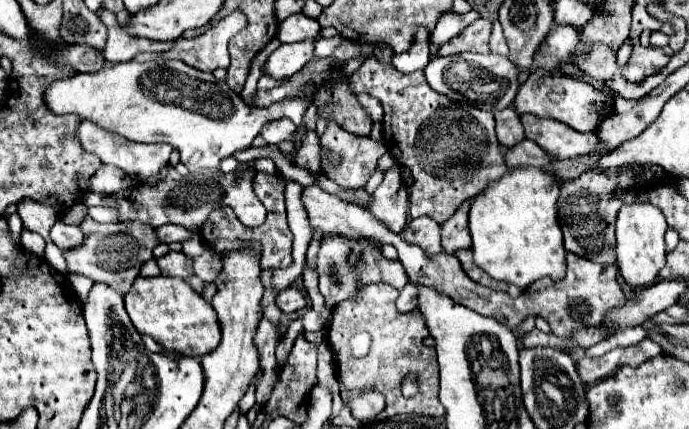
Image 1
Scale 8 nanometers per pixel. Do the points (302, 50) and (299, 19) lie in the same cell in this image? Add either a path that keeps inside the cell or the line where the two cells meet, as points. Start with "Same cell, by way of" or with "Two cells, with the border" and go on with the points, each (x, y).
Two cells, with the border (282, 44), (296, 43), (297, 41), (303, 41), (303, 39), (309, 40), (310, 38), (314, 38), (314, 40), (316, 40)

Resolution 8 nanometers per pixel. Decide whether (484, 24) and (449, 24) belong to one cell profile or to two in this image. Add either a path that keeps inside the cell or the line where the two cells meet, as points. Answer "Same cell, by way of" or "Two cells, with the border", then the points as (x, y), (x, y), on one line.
Two cells, with the border (437, 55), (438, 48), (441, 48), (441, 45), (448, 43), (453, 37), (462, 33), (471, 23), (482, 18)

